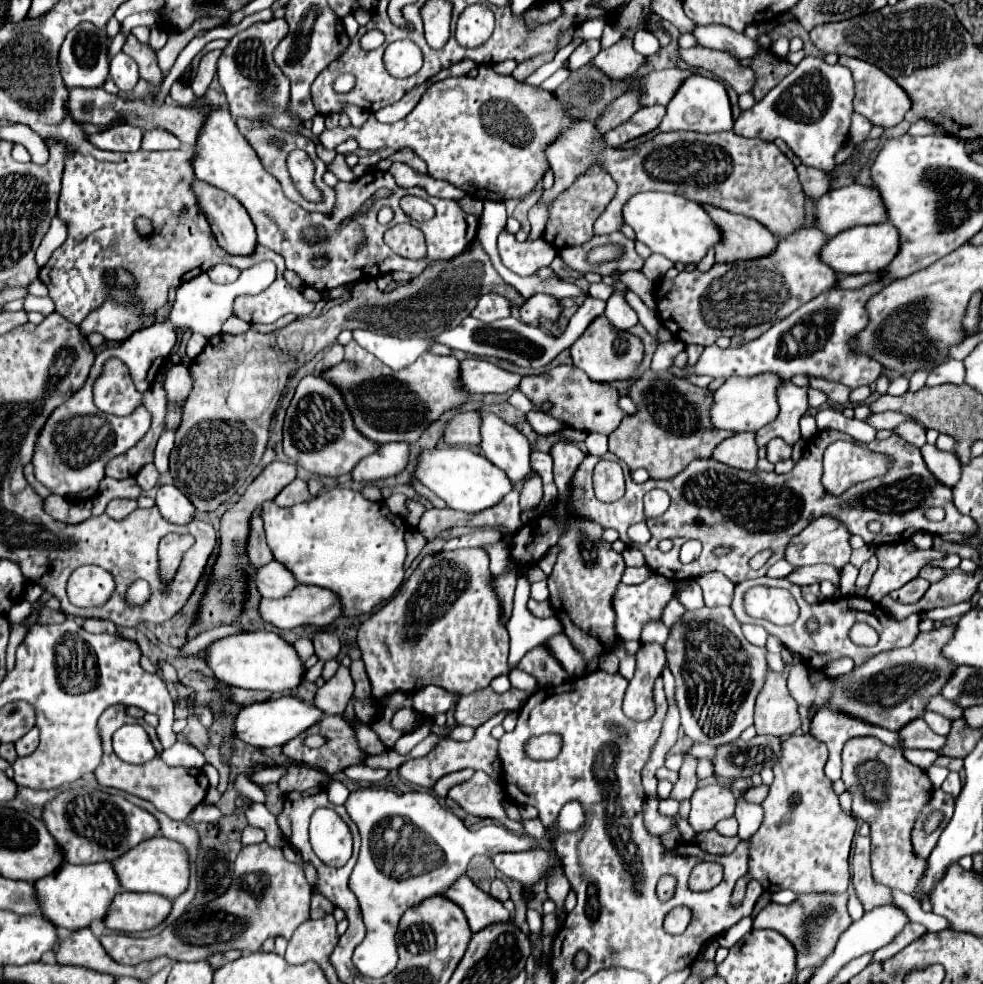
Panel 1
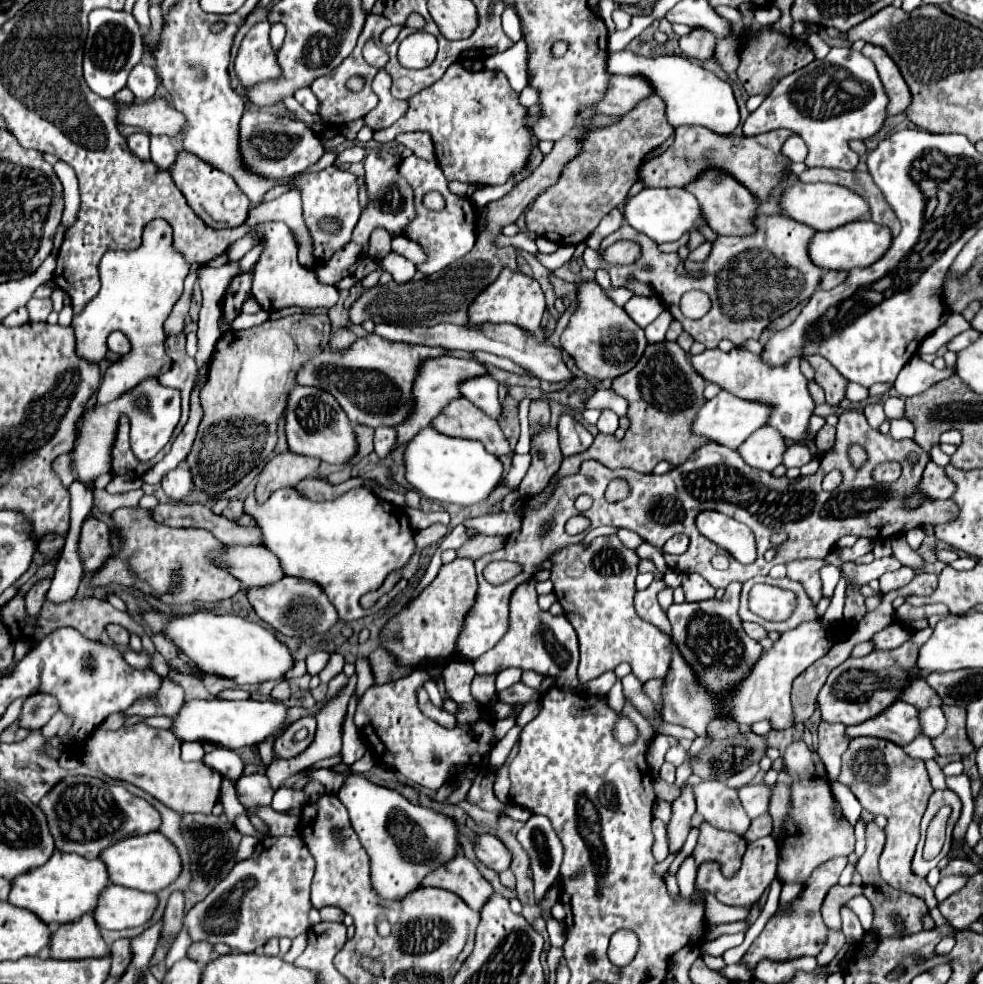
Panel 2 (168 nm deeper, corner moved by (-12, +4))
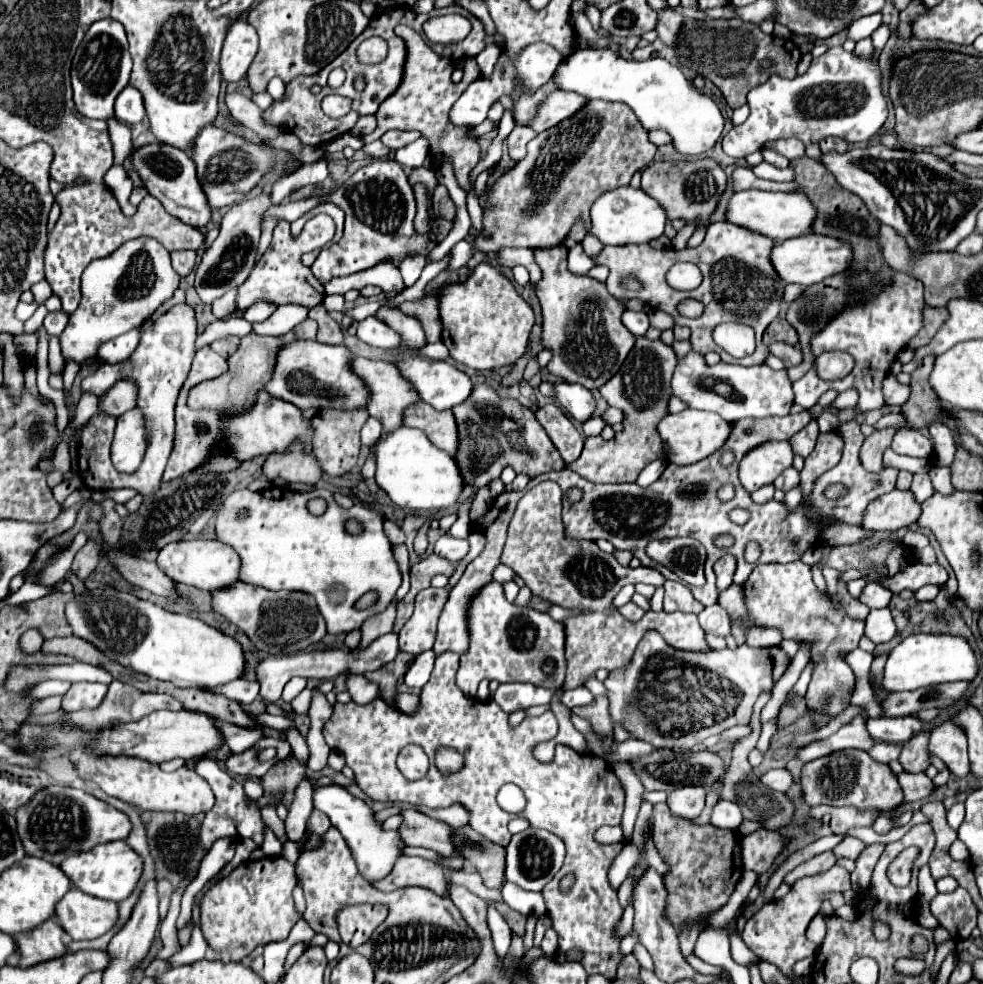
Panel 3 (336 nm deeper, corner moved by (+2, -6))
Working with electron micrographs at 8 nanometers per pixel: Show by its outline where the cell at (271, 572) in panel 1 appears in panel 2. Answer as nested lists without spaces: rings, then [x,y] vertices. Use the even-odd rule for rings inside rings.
[[[223,546],[213,552],[213,558],[241,580],[243,588],[263,588],[285,576],[279,558],[263,546]]]

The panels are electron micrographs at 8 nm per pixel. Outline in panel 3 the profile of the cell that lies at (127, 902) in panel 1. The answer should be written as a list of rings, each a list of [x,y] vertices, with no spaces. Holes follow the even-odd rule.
[[[73,888],[57,902],[55,918],[71,940],[93,940],[117,922],[117,904]]]

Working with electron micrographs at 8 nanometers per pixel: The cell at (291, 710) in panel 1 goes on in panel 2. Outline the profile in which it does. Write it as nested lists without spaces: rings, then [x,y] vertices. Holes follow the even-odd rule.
[[[219,698],[191,700],[183,704],[177,718],[173,718],[175,724],[171,732],[179,740],[185,740],[185,742],[201,740],[201,742],[215,742],[227,748],[243,748],[243,746],[261,744],[269,736],[277,736],[279,732],[283,732],[289,726],[287,710],[289,706],[285,706],[283,702],[275,702],[275,700],[263,700],[263,702],[261,700],[233,702],[233,700],[219,700]]]

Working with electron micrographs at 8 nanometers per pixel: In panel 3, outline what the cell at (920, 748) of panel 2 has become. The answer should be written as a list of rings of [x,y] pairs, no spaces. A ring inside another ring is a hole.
[[[877,742],[877,744],[875,744],[871,750],[869,750],[869,756],[871,756],[873,760],[877,760],[877,762],[887,764],[889,760],[897,760],[899,752],[901,752],[901,748],[899,748],[899,746],[895,746],[895,744]]]

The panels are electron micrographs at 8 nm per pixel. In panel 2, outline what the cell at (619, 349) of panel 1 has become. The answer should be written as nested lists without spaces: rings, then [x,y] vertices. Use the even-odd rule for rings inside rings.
[[[581,282],[579,306],[561,336],[561,348],[575,358],[577,366],[595,380],[613,380],[639,362],[645,346],[647,340],[643,330],[625,314],[625,310],[613,304],[595,282]]]

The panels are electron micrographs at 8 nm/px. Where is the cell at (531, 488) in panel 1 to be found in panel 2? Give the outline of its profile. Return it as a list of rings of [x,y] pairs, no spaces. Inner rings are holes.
[[[543,428],[531,438],[531,458],[533,460],[529,472],[519,486],[521,496],[537,496],[539,492],[543,492],[553,474],[559,470],[563,454],[559,450],[555,428]]]

